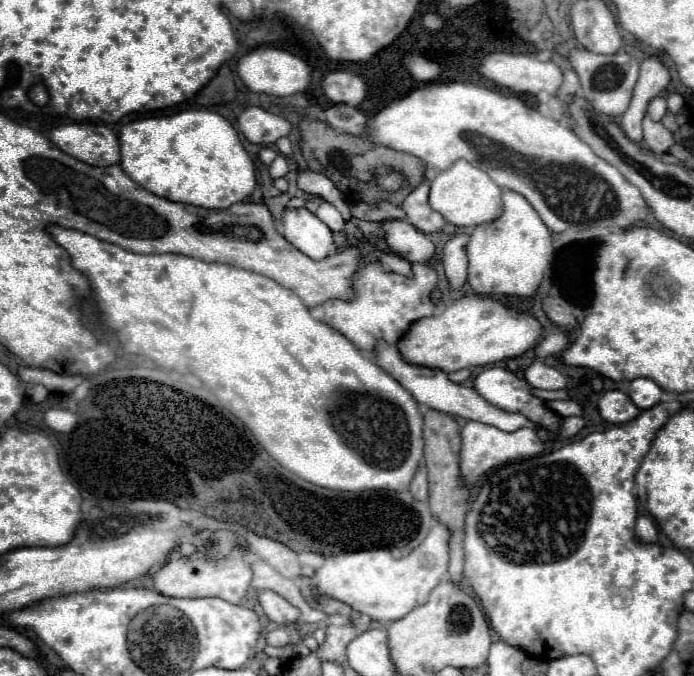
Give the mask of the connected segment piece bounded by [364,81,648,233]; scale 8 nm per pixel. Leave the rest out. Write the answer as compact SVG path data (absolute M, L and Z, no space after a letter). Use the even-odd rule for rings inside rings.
M472 82L428 83L426 87L412 89L408 95L390 101L378 113L368 117L364 137L372 143L416 155L418 159L440 171L452 167L452 163L456 163L458 159L470 161L482 171L488 171L488 175L502 189L512 189L524 195L536 209L540 219L554 233L568 229L582 231L606 221L608 225L628 229L648 215L648 205L640 191L632 183L628 183L614 165L600 159L572 129L540 115L518 97L502 95L494 89L486 89Z

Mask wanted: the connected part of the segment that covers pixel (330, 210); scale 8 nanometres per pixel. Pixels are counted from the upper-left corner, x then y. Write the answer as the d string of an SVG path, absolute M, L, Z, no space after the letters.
M322 201L322 205L318 207L316 215L318 215L318 217L320 217L332 231L342 231L342 229L344 229L344 219L342 219L340 211L338 211L332 203Z

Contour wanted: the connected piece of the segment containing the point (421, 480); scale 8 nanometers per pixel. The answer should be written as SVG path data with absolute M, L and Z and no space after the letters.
M424 465L418 469L414 481L410 483L410 493L412 493L414 499L428 501L428 479L426 479L426 469L424 469Z

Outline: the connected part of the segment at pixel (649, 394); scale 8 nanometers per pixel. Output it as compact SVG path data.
M634 379L628 385L628 395L638 409L650 409L656 403L660 403L662 389L650 379Z

